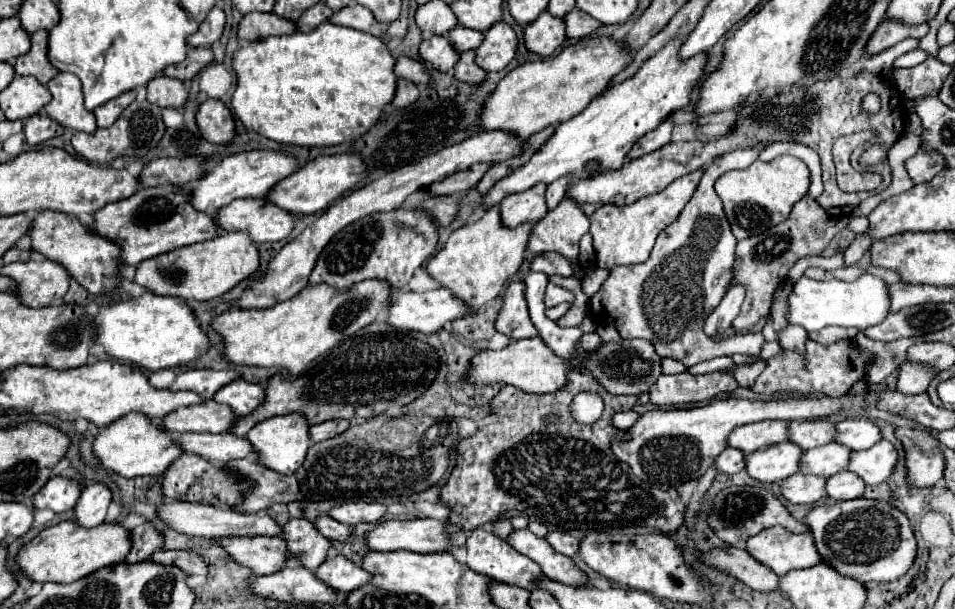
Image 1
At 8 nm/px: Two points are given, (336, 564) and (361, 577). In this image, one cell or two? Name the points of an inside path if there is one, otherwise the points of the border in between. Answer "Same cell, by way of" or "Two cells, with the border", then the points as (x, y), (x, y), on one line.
Same cell, by way of (346, 582)

